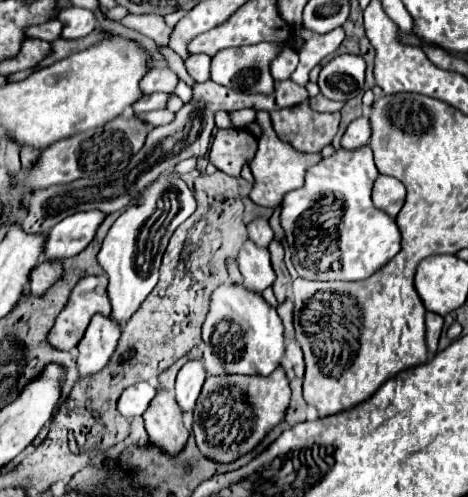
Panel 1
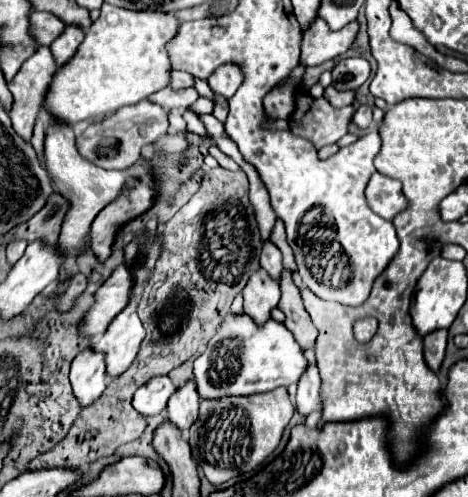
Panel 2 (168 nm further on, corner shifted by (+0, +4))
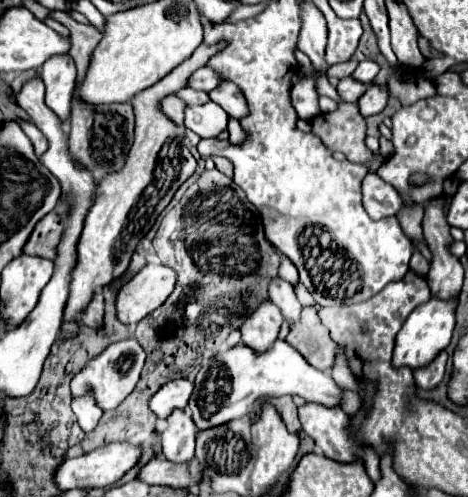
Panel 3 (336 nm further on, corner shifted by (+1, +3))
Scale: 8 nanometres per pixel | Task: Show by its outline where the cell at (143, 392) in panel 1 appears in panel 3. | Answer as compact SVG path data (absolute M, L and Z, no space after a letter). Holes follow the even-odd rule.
M174 379L168 381L152 399L150 399L150 409L160 417L166 419L174 409L186 409L188 399L192 395L194 383L188 379Z

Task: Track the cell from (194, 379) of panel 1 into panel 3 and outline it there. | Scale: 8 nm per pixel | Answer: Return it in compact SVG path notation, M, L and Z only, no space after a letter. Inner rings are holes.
M176 409L166 419L166 429L162 431L162 457L174 463L184 463L194 457L196 425L188 411Z

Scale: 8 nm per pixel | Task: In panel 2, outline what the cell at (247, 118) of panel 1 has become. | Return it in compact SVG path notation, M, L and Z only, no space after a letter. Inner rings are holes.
M297 66L291 72L291 76L289 76L289 80L287 80L285 86L273 88L263 98L263 108L265 108L265 112L267 112L269 118L283 118L283 120L289 118L289 114L293 110L293 90L295 90L295 84L301 80L303 72L305 72L305 68Z

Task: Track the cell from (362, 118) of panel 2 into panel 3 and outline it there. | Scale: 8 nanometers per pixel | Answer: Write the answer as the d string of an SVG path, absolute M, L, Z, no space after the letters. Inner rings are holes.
M370 85L368 91L360 97L360 103L358 103L360 113L364 117L380 113L386 107L388 97L390 97L390 93L386 93L386 85Z

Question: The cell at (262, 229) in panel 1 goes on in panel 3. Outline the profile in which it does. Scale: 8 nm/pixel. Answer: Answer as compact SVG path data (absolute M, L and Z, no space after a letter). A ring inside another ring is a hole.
M274 279L270 283L270 299L272 299L274 305L278 305L278 309L282 311L282 317L288 323L300 321L302 305L296 299L296 293L294 293L294 289L292 289L290 283L286 283L284 279Z

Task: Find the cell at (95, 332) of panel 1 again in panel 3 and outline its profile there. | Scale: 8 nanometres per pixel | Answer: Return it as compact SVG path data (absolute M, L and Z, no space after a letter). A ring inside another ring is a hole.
M88 393L88 395L82 395L82 397L78 397L78 399L74 399L74 401L72 401L72 411L76 413L78 425L82 427L82 431L84 431L86 435L96 429L100 417L102 417L102 411L96 407L96 403L94 403L94 399L92 399L90 393Z

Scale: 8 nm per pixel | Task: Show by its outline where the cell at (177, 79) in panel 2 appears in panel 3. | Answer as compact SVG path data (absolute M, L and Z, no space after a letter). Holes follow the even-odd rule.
M204 67L204 69L198 69L198 71L190 77L188 85L190 85L192 89L212 91L212 89L216 89L222 81L226 81L222 75L214 73L214 69L210 69L210 67Z

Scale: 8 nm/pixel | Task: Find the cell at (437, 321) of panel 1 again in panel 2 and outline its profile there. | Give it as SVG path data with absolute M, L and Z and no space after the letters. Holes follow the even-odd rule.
M439 328L439 332L429 332L425 338L423 338L423 344L425 344L425 362L427 366L437 372L441 362L443 362L443 356L445 356L445 346L447 346L447 330L445 328Z

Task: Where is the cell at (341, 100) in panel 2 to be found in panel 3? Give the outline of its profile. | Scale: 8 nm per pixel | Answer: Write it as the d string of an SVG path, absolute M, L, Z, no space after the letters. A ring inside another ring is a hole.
M344 77L340 83L338 83L338 93L344 101L348 103L356 103L360 99L360 95L364 95L368 87L364 83L358 83L354 77Z

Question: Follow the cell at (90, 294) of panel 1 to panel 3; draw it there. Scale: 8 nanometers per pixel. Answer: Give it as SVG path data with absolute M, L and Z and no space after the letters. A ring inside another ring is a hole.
M146 265L118 293L116 307L122 323L138 323L158 309L174 291L176 271L166 265Z

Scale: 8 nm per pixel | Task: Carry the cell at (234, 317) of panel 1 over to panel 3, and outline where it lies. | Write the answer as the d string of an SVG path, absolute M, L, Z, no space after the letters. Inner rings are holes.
M278 339L262 355L256 355L242 343L218 355L208 367L198 371L196 387L188 407L192 411L192 419L198 431L202 431L226 425L226 421L246 417L252 403L260 397L280 397L280 395L300 395L308 403L320 403L326 405L328 409L340 407L342 401L342 389L334 383L330 373L310 367L308 361L304 361L296 349L292 349L286 341Z

